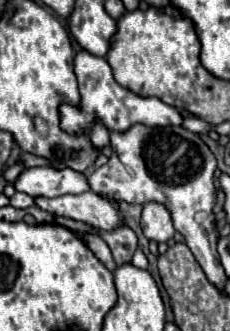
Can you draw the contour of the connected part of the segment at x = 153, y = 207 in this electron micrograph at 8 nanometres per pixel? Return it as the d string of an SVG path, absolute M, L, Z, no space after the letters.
M147 202L143 206L143 214L141 214L141 228L143 234L149 240L155 242L167 242L169 238L173 238L175 228L173 228L173 220L169 210L159 204L159 202Z

